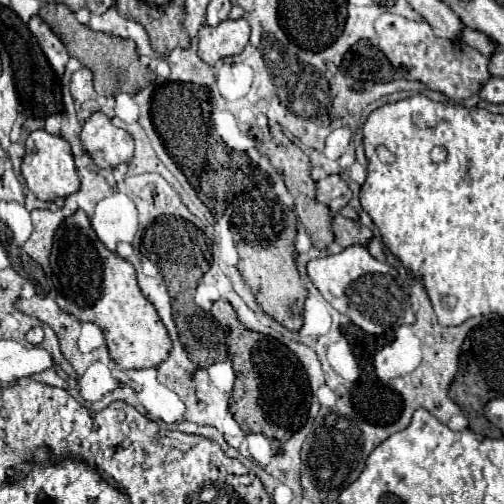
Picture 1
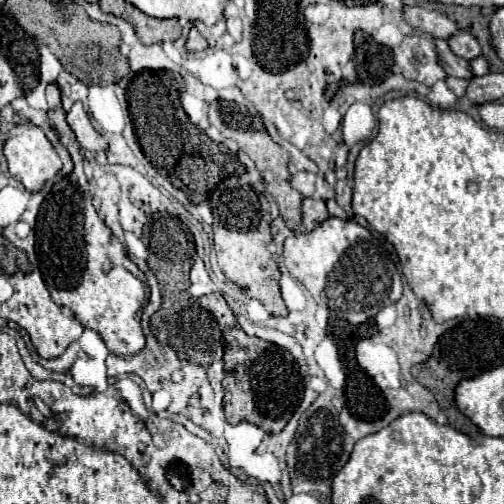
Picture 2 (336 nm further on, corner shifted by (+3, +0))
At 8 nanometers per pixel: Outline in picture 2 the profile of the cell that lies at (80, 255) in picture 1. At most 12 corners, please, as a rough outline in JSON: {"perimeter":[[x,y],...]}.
{"perimeter":[[62,93],[48,119],[74,171],[36,219],[52,301],[114,355],[144,349],[144,283],[98,217]]}

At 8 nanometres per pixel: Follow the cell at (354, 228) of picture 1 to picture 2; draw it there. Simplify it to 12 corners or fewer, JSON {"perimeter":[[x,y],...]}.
{"perimeter":[[304,199],[302,227],[314,231],[330,215],[324,201]]}

